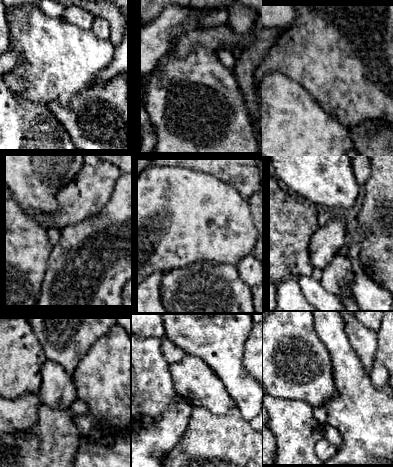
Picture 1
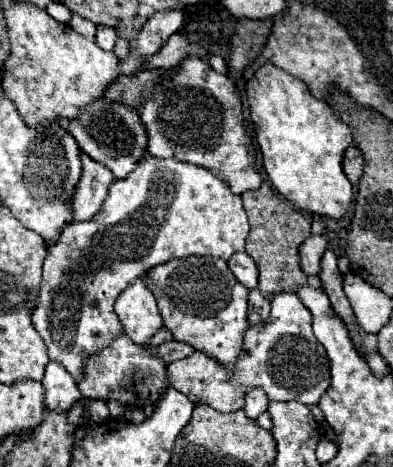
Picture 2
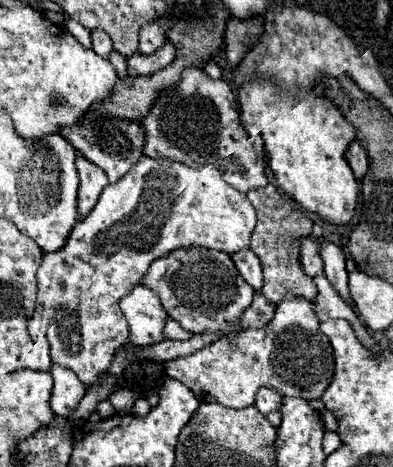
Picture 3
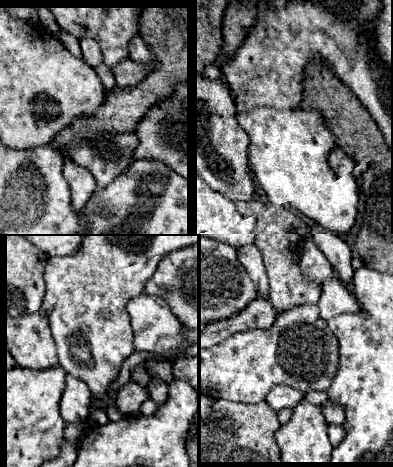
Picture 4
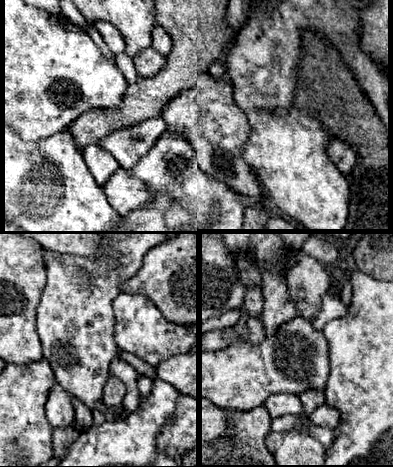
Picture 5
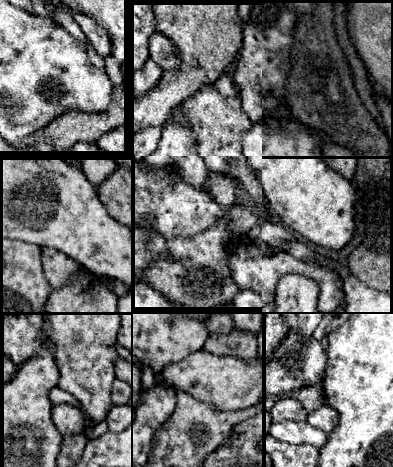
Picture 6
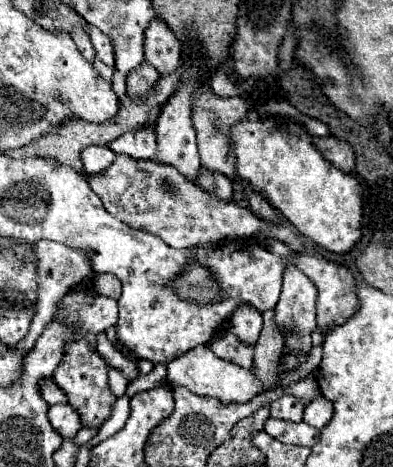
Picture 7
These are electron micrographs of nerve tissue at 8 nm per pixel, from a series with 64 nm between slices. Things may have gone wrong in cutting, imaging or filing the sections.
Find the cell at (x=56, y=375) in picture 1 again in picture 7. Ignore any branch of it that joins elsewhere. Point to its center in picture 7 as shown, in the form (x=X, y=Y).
(x=63, y=417)

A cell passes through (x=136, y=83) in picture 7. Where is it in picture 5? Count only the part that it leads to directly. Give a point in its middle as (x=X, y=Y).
(x=149, y=62)

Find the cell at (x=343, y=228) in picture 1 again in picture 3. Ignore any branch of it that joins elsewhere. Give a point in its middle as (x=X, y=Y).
(x=311, y=257)

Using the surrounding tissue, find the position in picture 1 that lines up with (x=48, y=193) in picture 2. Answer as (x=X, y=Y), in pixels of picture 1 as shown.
(x=53, y=186)

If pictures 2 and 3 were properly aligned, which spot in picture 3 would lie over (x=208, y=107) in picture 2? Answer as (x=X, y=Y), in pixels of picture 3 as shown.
(x=203, y=111)

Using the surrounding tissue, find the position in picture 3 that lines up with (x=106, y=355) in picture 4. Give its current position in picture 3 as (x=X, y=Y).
(x=98, y=352)

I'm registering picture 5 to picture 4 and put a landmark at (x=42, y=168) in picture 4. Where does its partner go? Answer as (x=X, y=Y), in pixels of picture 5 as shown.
(x=63, y=154)

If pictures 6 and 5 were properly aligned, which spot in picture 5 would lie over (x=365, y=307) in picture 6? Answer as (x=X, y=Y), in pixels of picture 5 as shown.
(x=373, y=302)

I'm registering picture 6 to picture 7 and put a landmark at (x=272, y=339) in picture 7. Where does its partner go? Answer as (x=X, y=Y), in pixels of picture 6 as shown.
(x=276, y=341)

